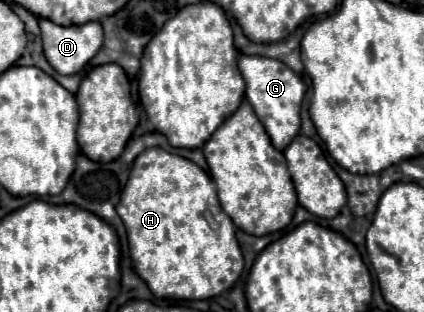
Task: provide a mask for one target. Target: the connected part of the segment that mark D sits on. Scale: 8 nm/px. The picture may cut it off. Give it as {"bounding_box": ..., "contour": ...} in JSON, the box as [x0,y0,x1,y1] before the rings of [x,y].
{"bounding_box":[40,19,102,75],"contour":[[[40,19],[44,55],[60,75],[74,75],[102,47],[102,25],[88,21],[84,25],[62,27],[50,19]]]}

